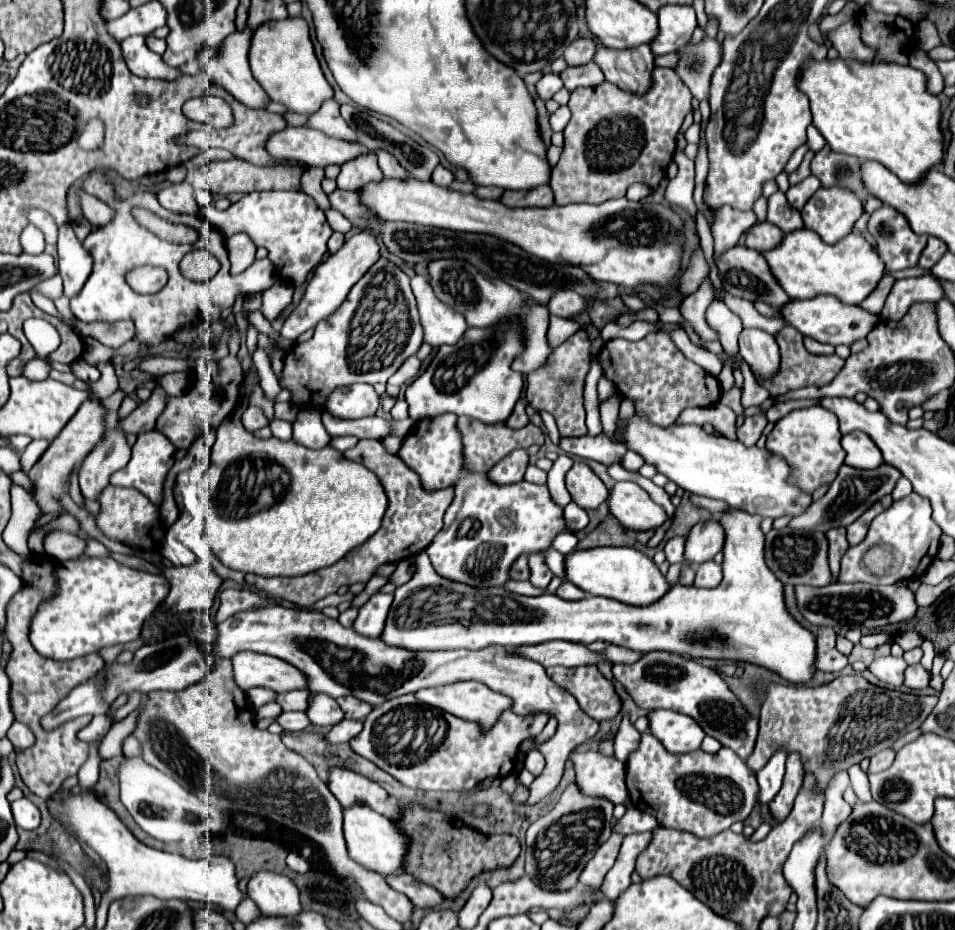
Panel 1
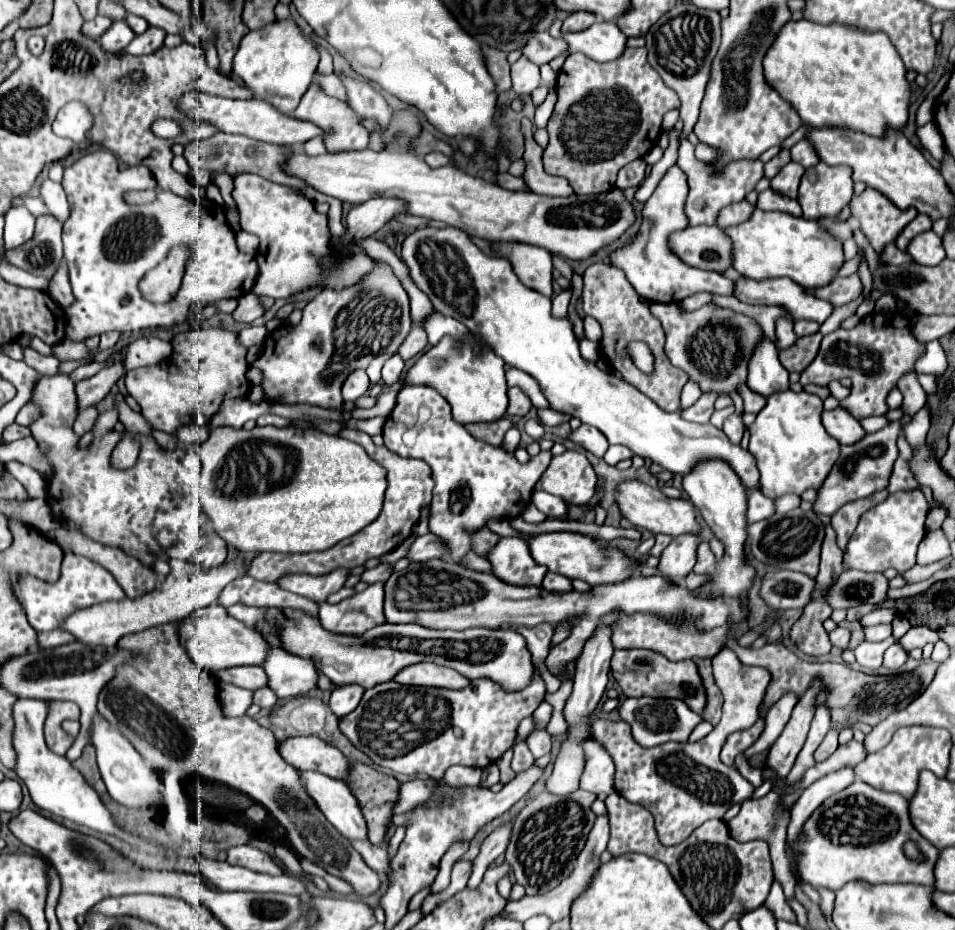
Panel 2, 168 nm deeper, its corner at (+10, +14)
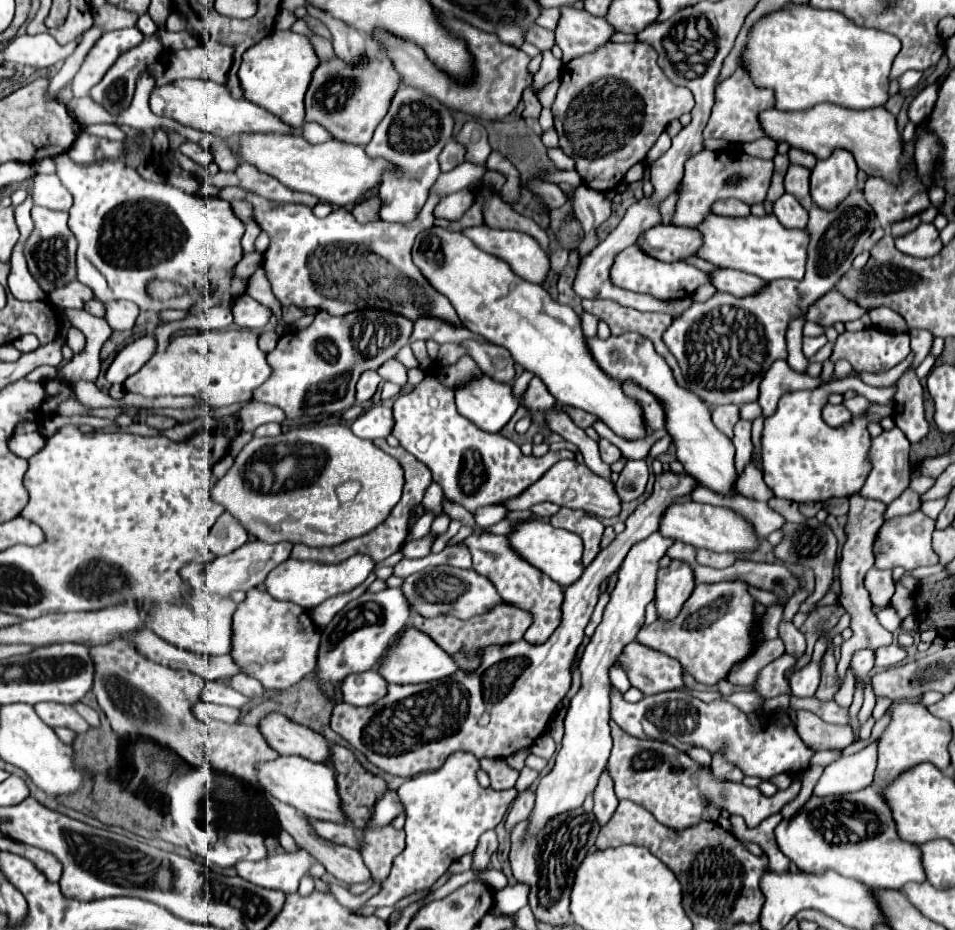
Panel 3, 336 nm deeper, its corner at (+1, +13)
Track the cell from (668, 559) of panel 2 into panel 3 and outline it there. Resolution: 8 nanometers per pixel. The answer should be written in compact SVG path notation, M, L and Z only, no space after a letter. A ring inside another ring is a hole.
M671 561L667 569L659 569L657 591L655 591L657 617L663 621L673 621L693 589L695 589L695 579L691 573L691 565L683 565L681 561Z

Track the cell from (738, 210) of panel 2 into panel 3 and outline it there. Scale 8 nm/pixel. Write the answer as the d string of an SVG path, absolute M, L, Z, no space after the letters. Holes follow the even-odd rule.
M723 199L723 201L715 201L711 205L711 211L725 217L743 217L743 215L749 215L749 205L737 199Z

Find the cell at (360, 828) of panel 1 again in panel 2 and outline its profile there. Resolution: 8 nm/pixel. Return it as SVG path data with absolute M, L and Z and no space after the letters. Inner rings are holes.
M302 772L302 778L306 780L306 788L318 802L322 814L346 840L354 842L368 838L362 808L346 782L320 776L318 772Z

